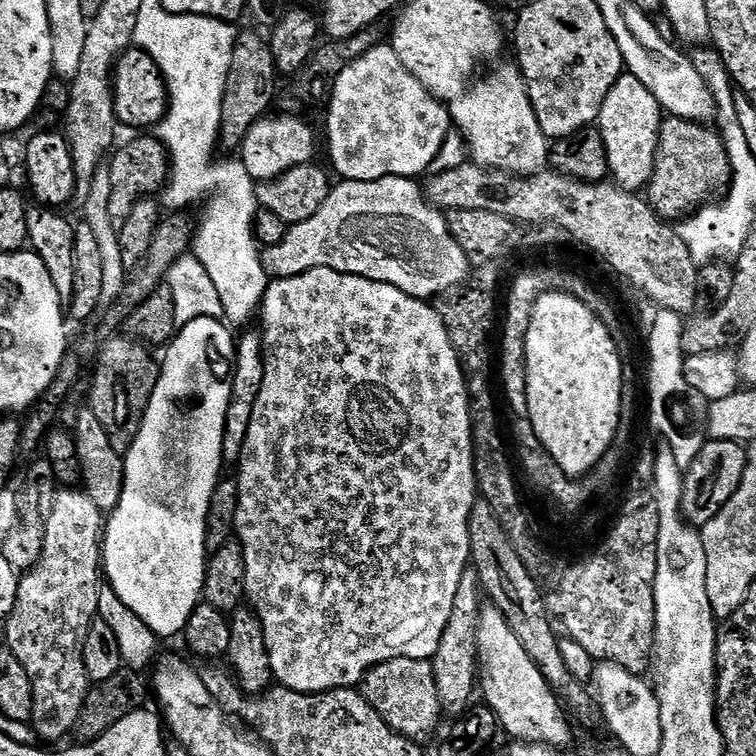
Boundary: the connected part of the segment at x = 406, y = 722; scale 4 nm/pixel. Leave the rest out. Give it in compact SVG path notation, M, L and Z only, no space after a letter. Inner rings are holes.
M394 658L374 666L362 681L364 697L374 711L394 731L409 740L424 742L424 739L440 724L442 707L432 660L418 658Z

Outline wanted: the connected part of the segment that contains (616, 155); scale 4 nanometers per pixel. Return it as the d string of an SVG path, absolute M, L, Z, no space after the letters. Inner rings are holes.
M629 74L620 76L610 94L606 94L606 102L602 102L598 127L602 142L606 142L611 179L628 192L639 193L648 187L655 166L661 123L662 109L654 94L638 78Z

